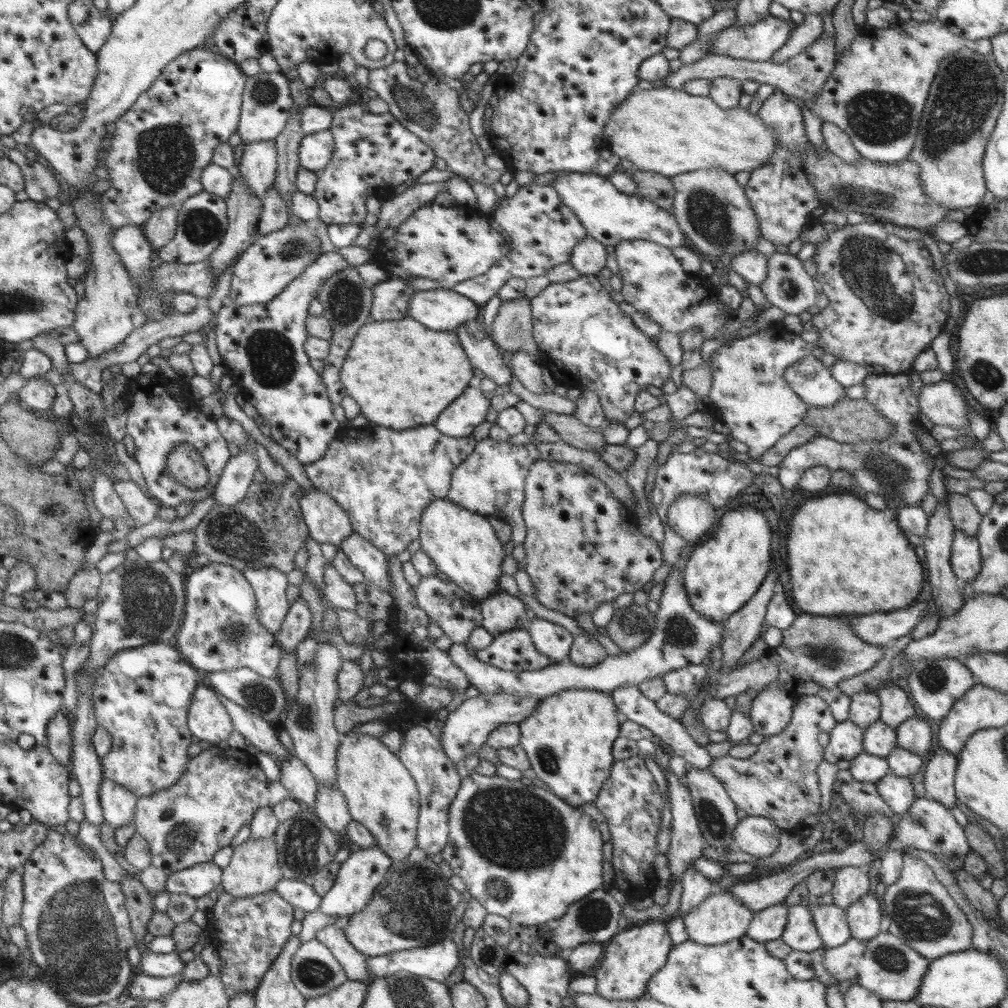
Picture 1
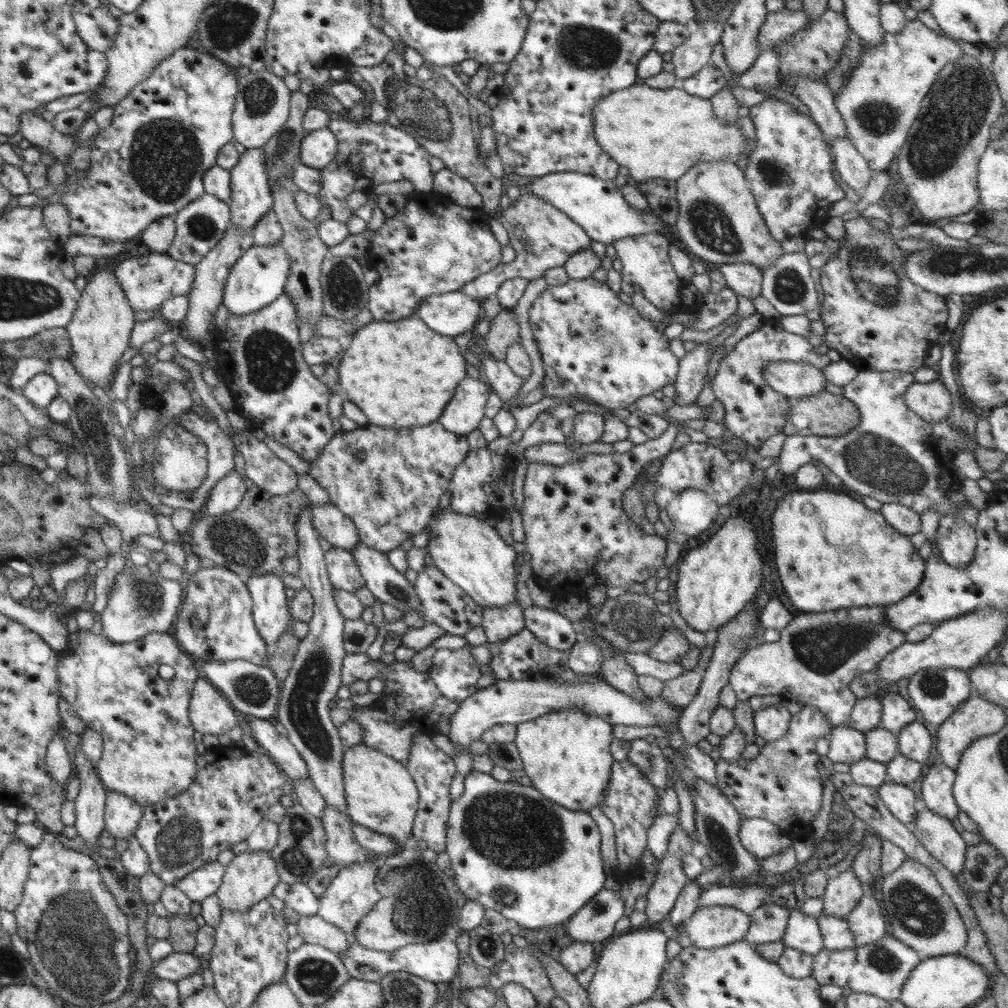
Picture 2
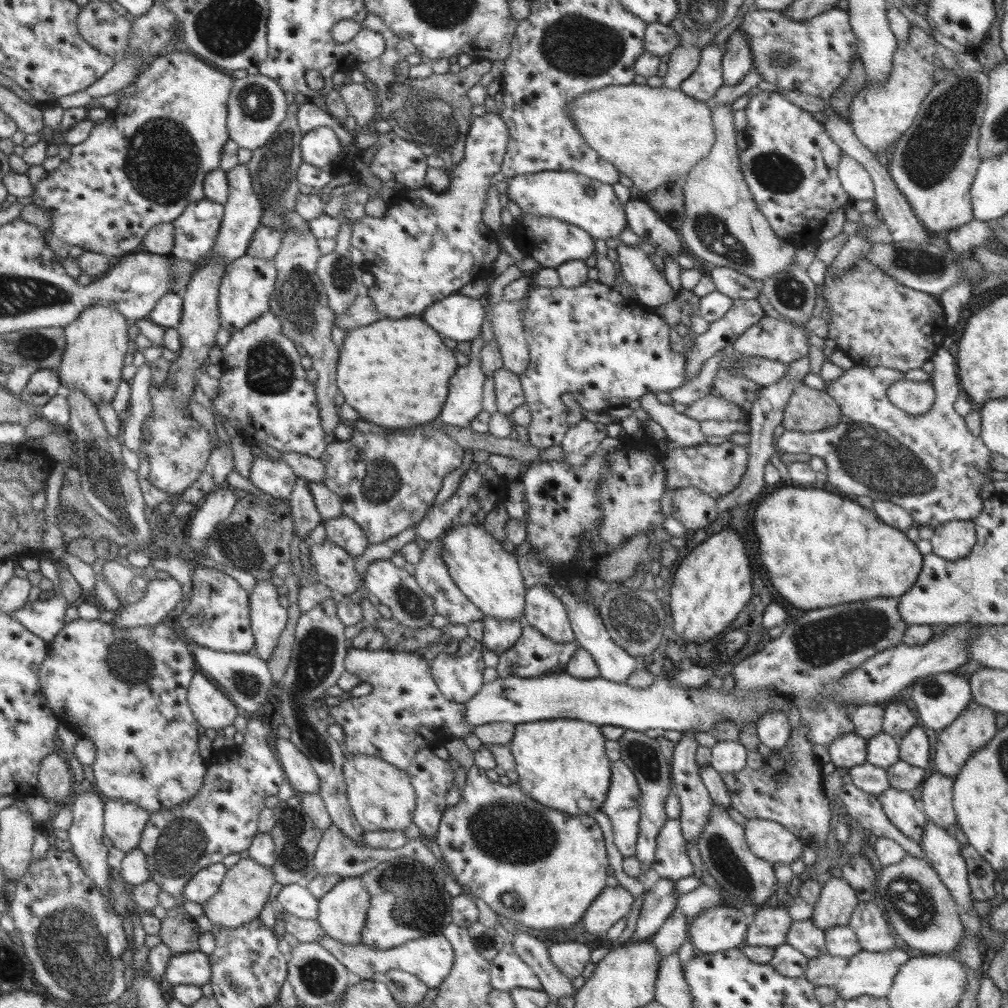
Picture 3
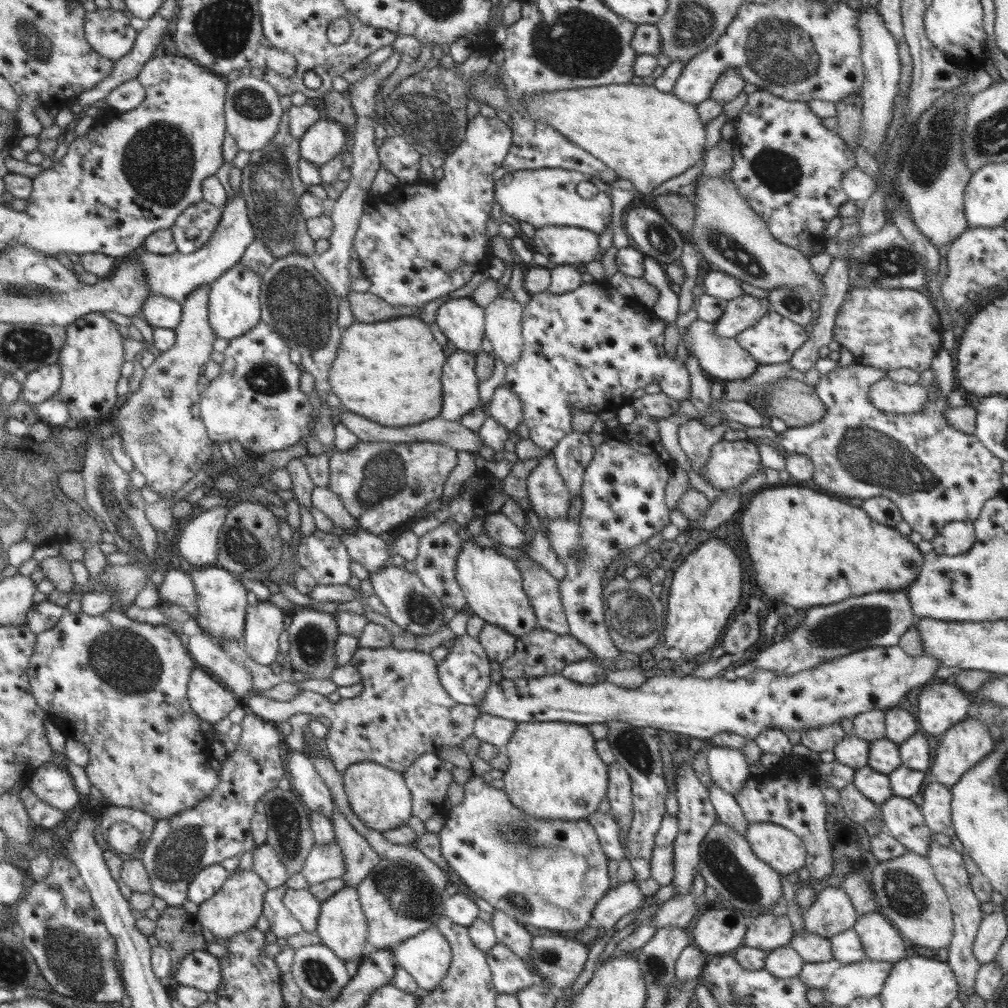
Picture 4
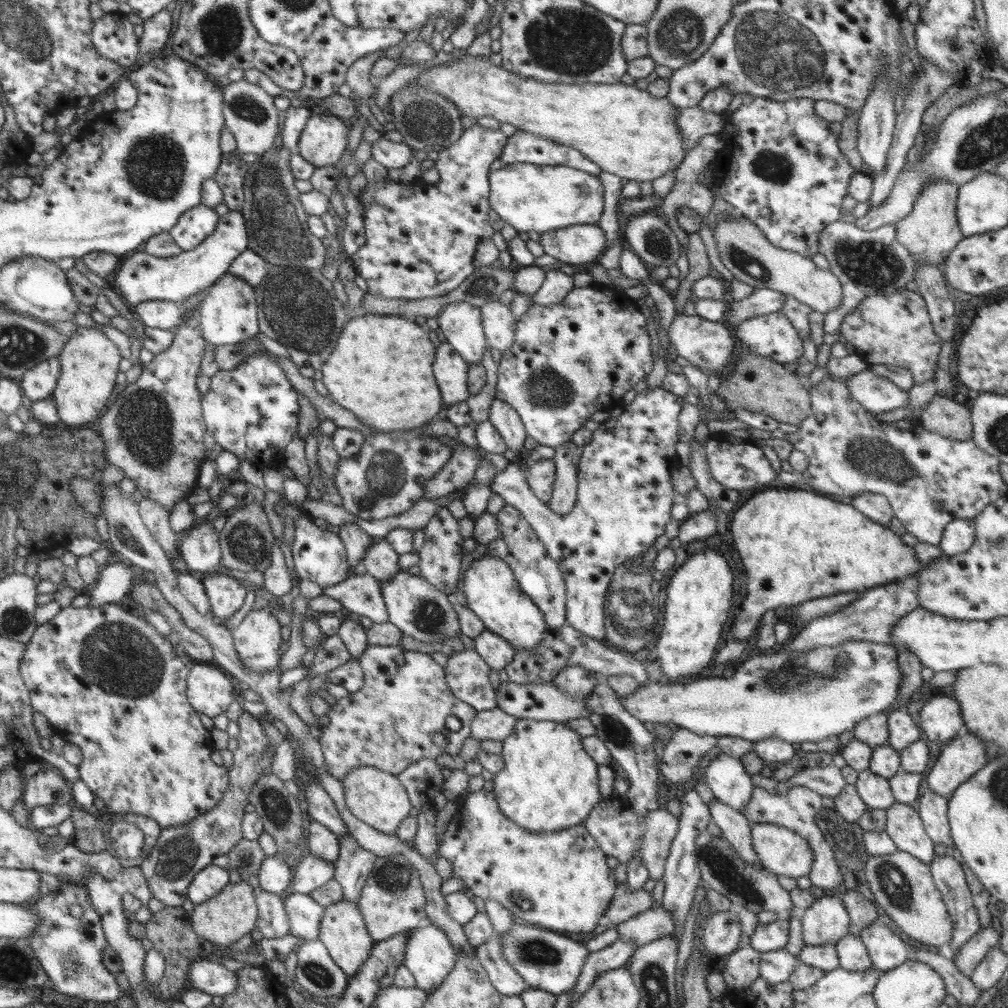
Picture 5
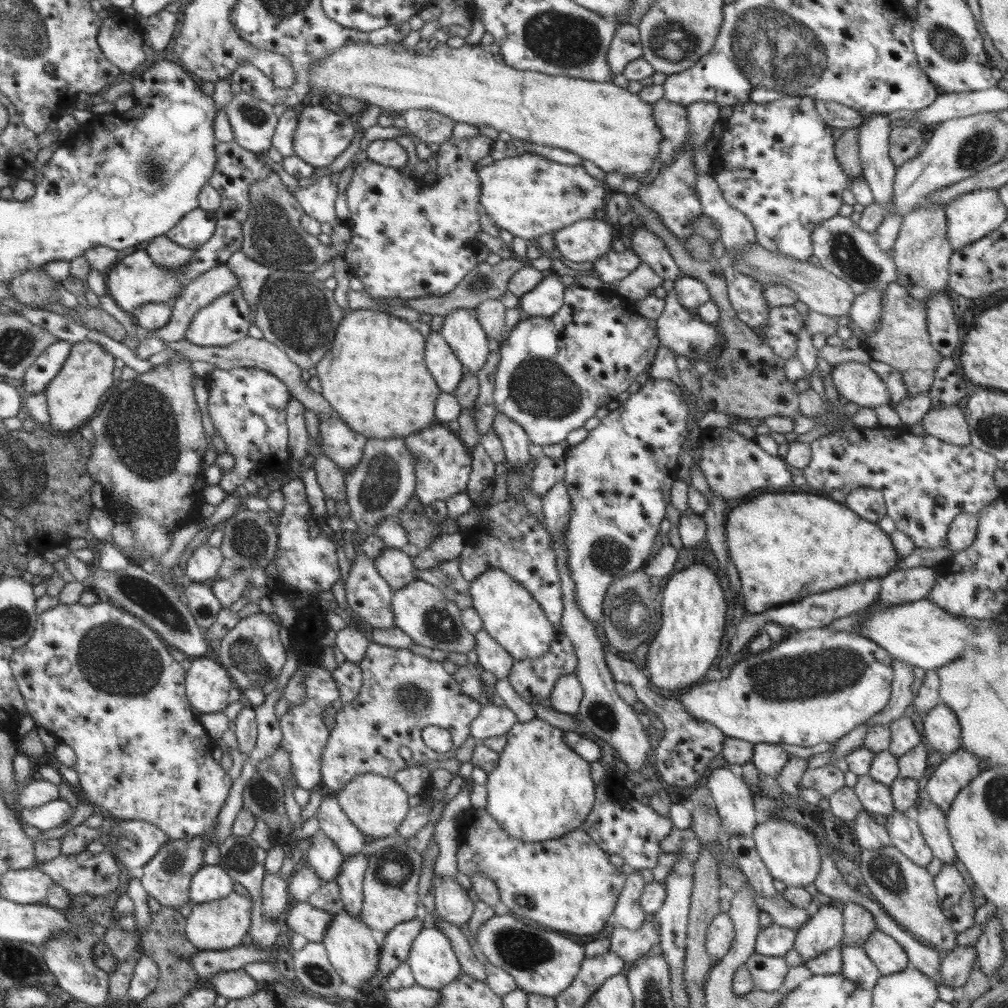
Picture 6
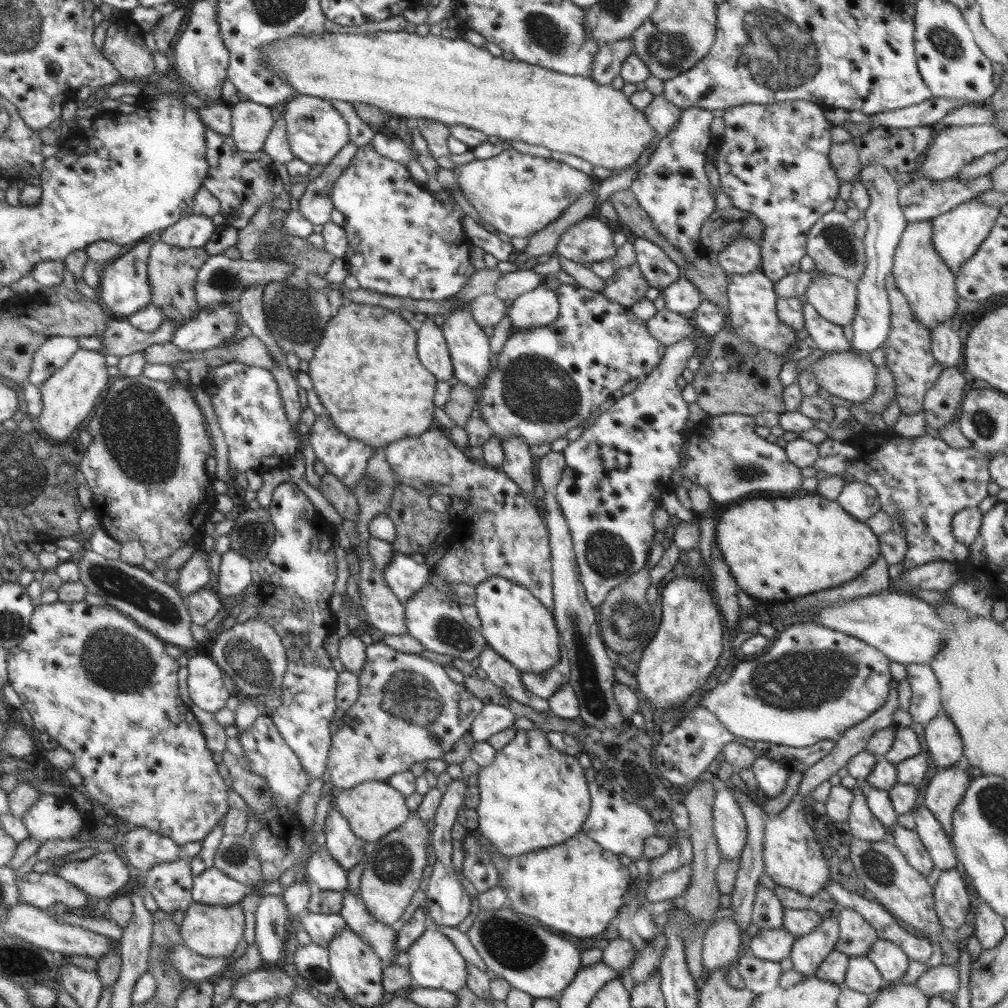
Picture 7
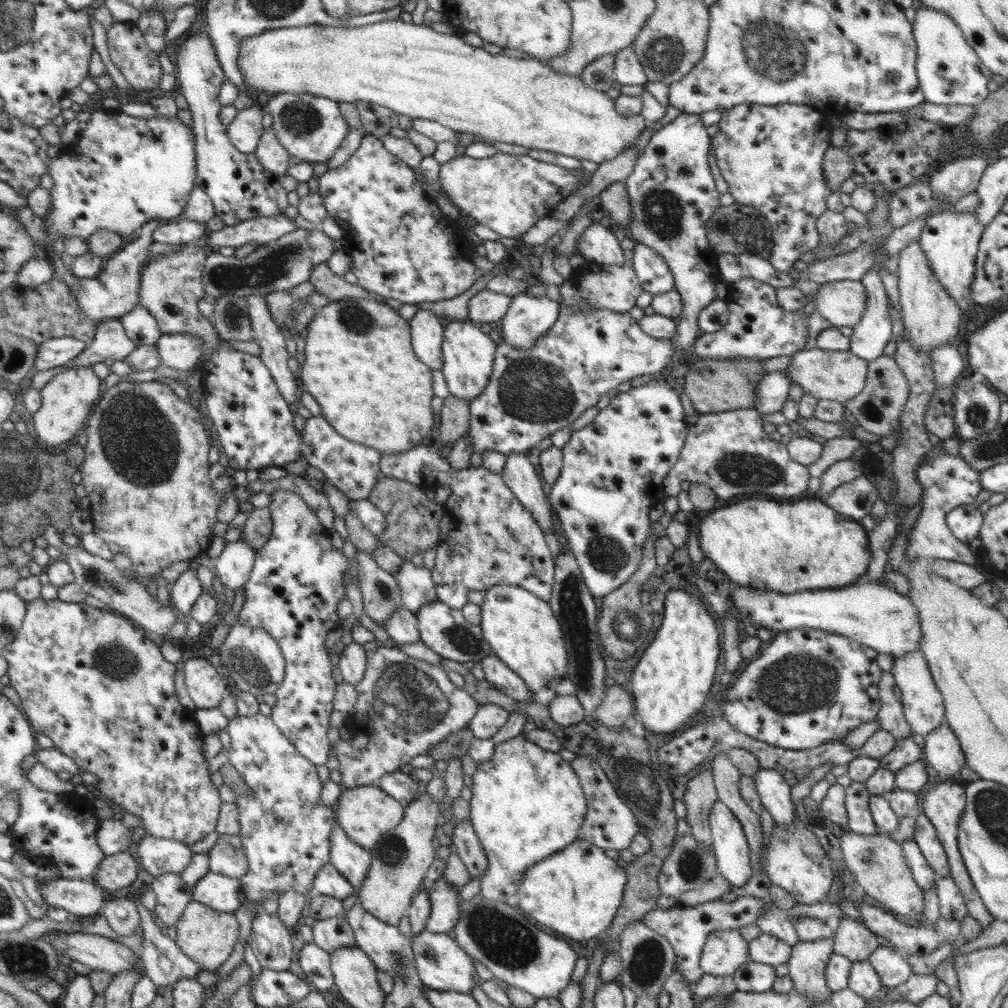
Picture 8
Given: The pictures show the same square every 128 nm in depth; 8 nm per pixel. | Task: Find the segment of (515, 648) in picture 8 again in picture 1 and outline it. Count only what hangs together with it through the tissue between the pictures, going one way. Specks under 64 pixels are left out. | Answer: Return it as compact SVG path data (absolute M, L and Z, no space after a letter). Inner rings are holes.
M446 497L431 500L423 510L418 539L421 549L434 561L437 569L446 574L448 581L458 585L476 600L481 602L496 592L502 592L499 581L503 574L501 564L504 558L504 547L502 547L504 544L498 540L493 526L485 515L466 510L463 506L450 502Z

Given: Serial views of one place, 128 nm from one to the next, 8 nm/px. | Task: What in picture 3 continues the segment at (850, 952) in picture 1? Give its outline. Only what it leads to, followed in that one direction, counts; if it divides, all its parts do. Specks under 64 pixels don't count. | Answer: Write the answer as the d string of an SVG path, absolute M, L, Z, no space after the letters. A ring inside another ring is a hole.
M824 953L822 956L809 959L806 972L803 974L814 986L834 987L843 975L849 959Z

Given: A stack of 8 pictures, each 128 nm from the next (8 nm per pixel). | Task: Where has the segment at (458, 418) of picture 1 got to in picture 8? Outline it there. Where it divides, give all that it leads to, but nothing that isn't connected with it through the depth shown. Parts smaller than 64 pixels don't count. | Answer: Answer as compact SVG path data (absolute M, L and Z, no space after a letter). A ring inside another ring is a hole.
M418 309L409 324L414 354L430 369L441 370L444 327L439 316L429 310Z

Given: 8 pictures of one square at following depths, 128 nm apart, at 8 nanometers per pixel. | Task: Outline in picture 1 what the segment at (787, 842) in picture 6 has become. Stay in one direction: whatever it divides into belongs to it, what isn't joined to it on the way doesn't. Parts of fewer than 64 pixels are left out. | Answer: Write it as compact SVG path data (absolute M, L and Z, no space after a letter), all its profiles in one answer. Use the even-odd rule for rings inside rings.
M748 815L733 830L734 846L746 854L764 858L776 852L780 833L773 820Z

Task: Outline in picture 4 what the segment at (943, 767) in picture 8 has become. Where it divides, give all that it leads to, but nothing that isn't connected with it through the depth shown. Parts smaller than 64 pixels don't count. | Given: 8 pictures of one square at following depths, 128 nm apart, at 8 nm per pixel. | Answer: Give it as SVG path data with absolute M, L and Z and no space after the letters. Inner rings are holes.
M934 676L923 685L917 706L920 731L934 741L967 718L970 701L958 685Z

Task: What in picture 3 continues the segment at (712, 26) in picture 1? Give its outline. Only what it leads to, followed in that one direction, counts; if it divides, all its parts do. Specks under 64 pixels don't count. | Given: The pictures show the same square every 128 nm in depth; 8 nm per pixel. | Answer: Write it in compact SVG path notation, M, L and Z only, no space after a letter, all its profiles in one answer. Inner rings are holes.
M678 45L670 53L667 62L668 70L664 76L664 86L679 89L683 80L686 80L700 64L702 47L694 45Z

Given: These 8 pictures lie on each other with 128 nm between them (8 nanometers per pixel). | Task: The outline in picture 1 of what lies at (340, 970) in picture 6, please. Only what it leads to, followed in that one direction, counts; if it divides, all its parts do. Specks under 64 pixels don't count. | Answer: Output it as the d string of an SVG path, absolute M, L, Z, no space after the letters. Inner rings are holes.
M378 846L354 847L348 859L341 864L332 888L322 897L319 910L328 916L336 916L339 918L336 923L344 925L348 918L369 903L376 887L381 884L388 873L391 863L391 858Z

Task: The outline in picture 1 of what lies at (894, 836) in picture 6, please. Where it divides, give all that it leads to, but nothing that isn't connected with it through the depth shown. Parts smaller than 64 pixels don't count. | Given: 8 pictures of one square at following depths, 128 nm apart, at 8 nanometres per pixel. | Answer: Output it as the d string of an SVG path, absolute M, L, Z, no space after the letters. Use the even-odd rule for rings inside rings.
M892 772L886 774L875 785L884 802L889 804L899 816L902 816L917 798L911 779L896 776Z

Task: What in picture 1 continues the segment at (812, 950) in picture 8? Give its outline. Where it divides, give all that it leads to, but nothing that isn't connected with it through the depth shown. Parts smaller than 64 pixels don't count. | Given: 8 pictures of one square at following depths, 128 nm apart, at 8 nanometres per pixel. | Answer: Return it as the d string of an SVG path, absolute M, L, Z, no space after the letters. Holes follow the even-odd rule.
M852 866L840 868L831 890L834 904L845 910L854 901L868 895L870 888L868 877L868 874L862 872L860 868Z

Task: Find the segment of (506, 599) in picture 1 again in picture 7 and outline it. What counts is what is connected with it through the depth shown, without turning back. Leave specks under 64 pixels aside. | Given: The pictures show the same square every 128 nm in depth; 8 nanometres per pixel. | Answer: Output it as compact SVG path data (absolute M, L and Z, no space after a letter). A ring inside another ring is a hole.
M486 646L482 650L482 654L478 657L480 668L486 672L496 686L503 690L503 694L510 698L521 702L539 713L548 713L550 711L547 699L536 696L530 692L520 678L520 671L504 660L500 654L496 654L490 646Z

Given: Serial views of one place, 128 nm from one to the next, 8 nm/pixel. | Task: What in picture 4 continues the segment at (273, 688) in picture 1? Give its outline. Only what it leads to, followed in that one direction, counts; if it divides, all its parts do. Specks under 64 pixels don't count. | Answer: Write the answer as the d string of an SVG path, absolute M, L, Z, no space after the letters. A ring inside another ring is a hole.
M204 634L190 636L187 652L196 666L225 684L243 702L254 694L252 675L248 674L246 666L234 662L214 641Z

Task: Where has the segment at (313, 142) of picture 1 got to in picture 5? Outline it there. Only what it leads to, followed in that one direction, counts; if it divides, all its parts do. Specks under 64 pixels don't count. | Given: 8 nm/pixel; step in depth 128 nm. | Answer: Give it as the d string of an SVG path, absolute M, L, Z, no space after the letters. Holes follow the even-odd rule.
M311 114L298 142L299 156L310 165L338 165L349 144L350 123L326 114Z

